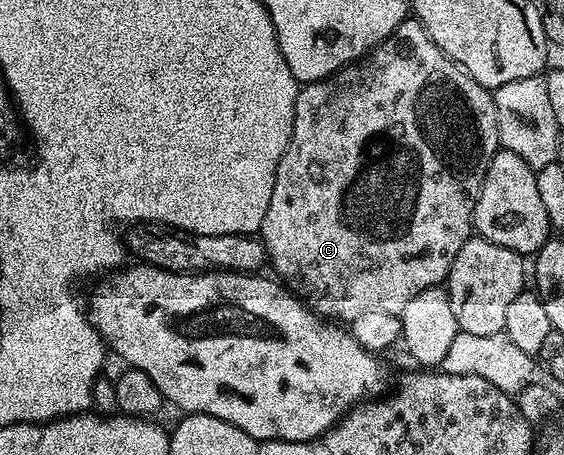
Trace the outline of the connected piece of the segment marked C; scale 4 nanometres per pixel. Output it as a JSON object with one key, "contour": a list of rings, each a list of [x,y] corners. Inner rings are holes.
{"contour":[[[404,20],[382,44],[376,44],[366,56],[354,60],[327,78],[304,85],[297,93],[293,133],[277,167],[271,202],[267,202],[267,214],[259,233],[259,238],[265,244],[268,263],[271,268],[273,264],[277,271],[276,279],[322,318],[352,322],[359,318],[359,314],[374,310],[400,316],[415,294],[448,281],[455,254],[459,254],[474,231],[473,207],[477,205],[477,195],[481,192],[491,158],[498,150],[497,111],[492,91],[471,79],[446,52],[439,50],[420,20]]]}

